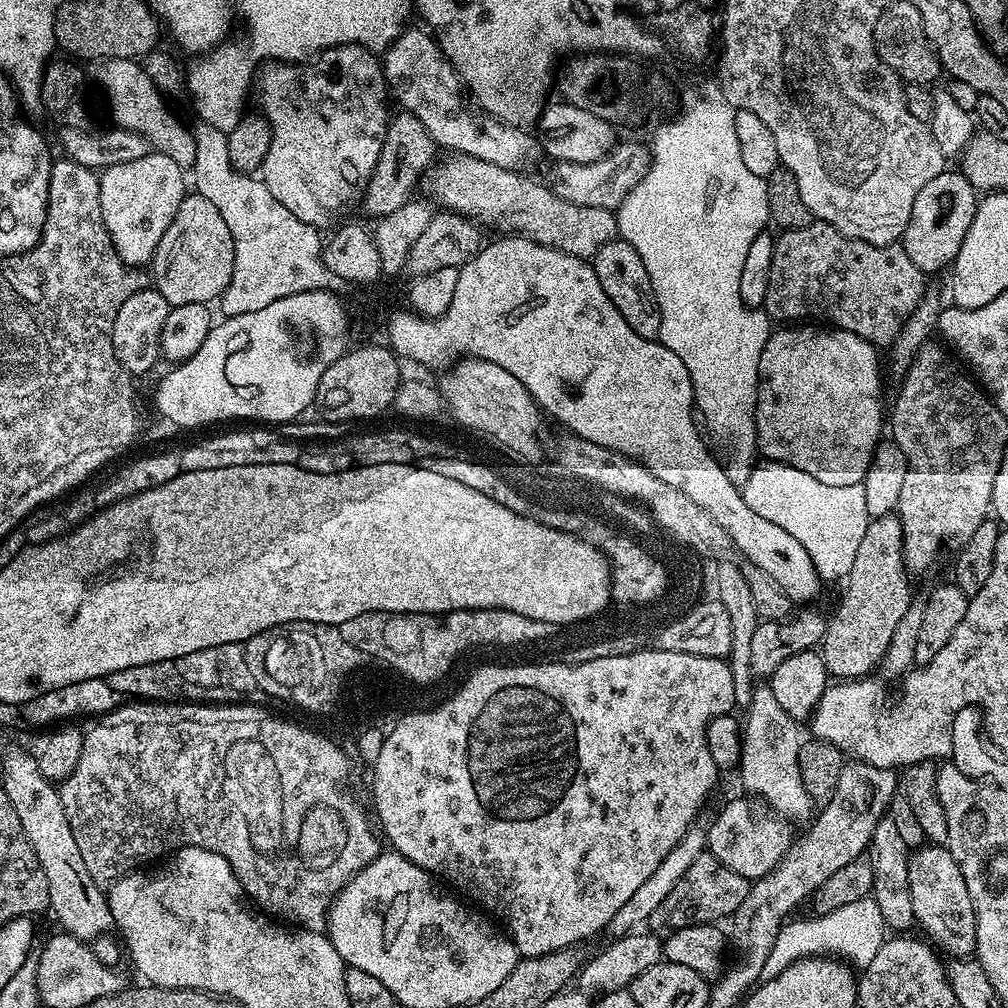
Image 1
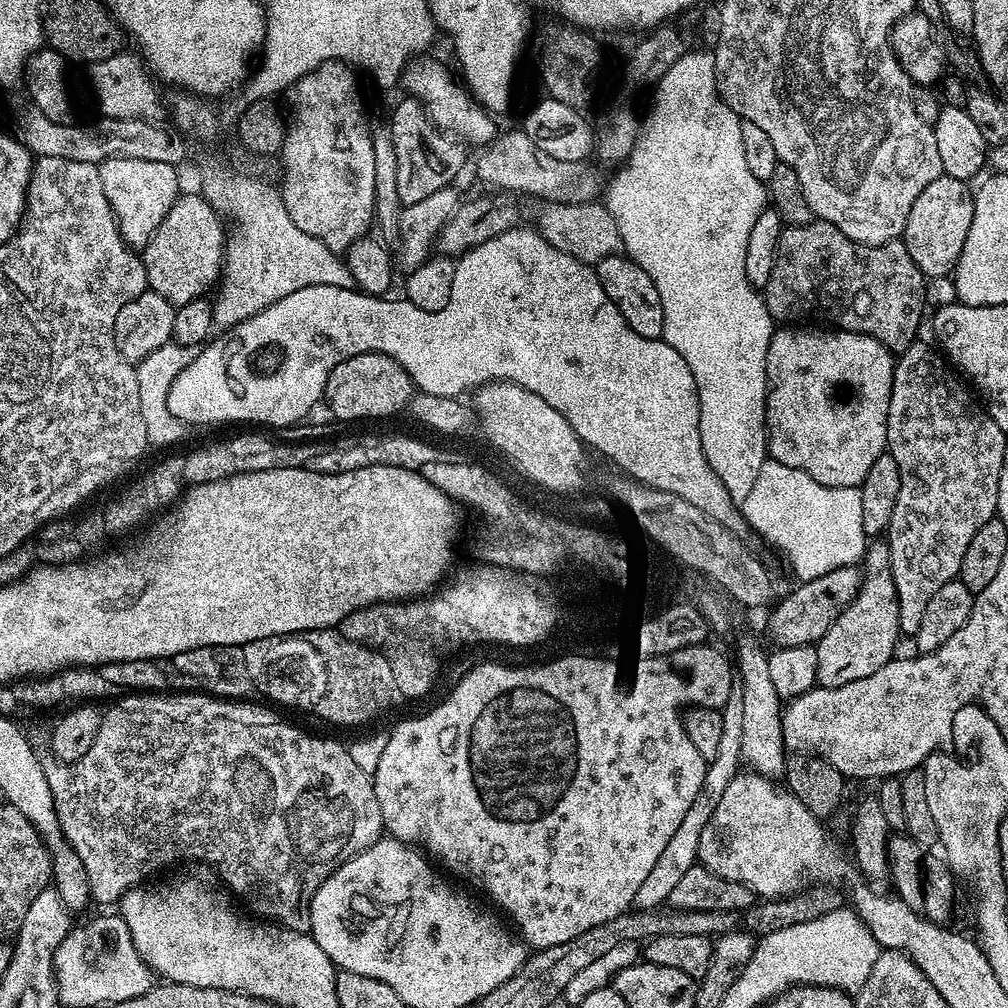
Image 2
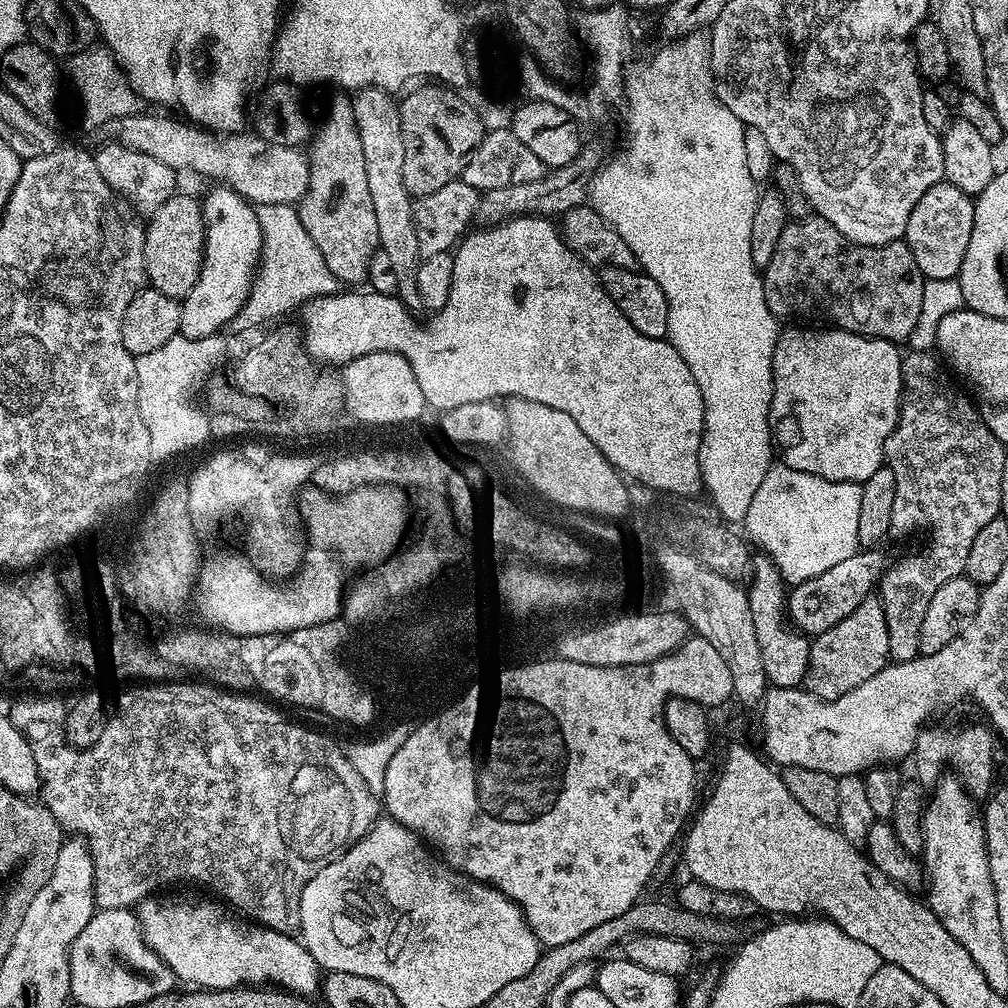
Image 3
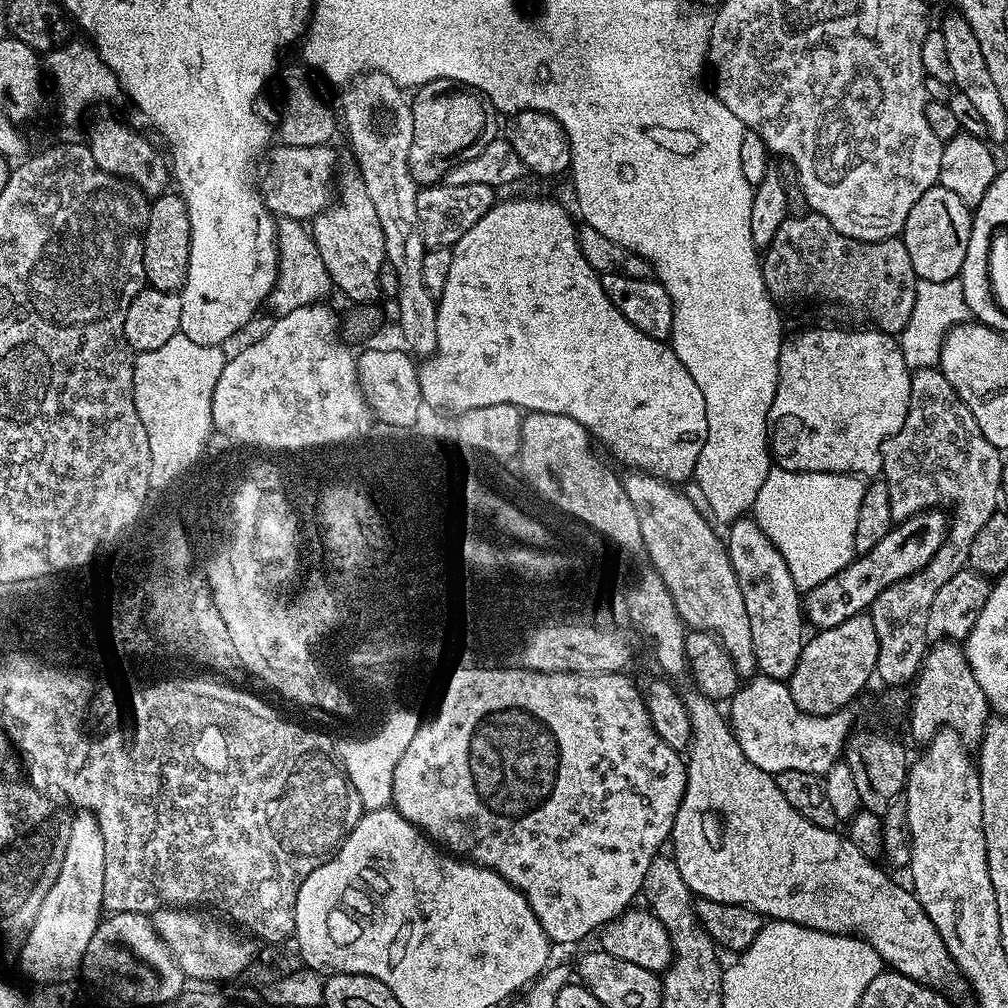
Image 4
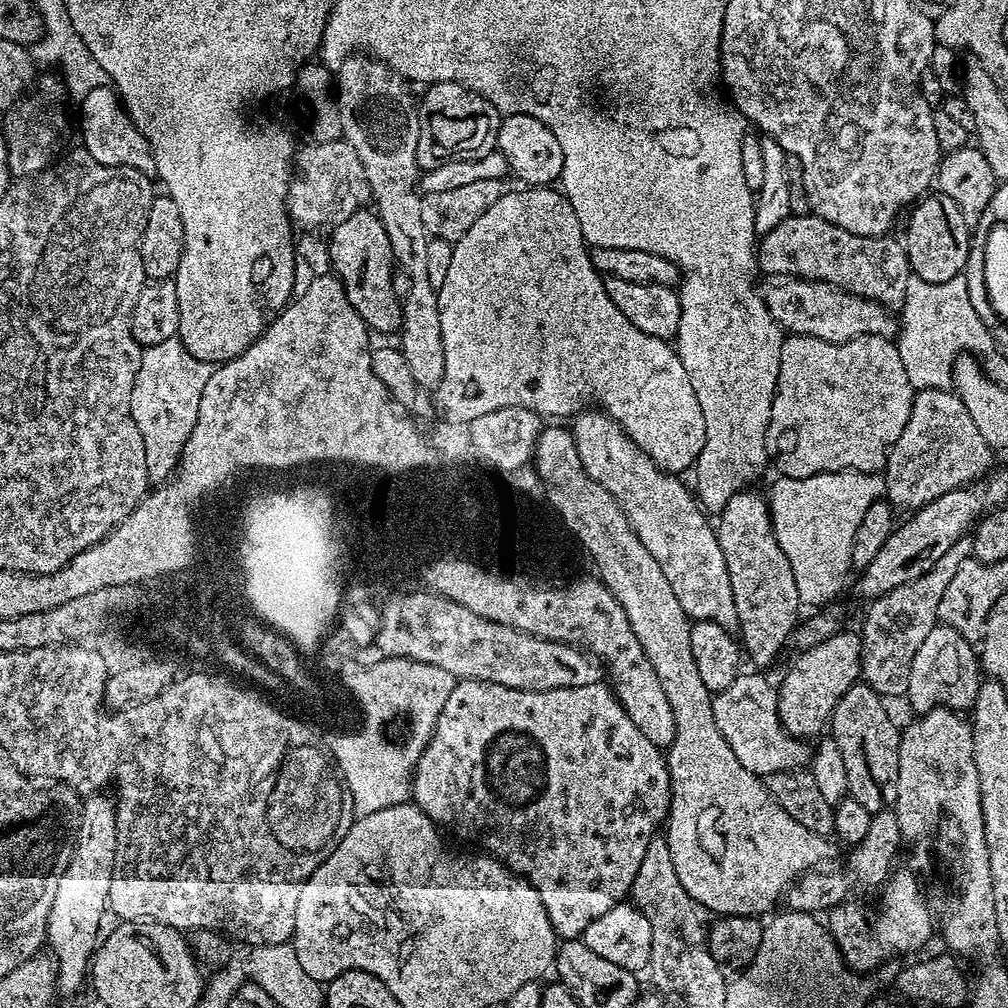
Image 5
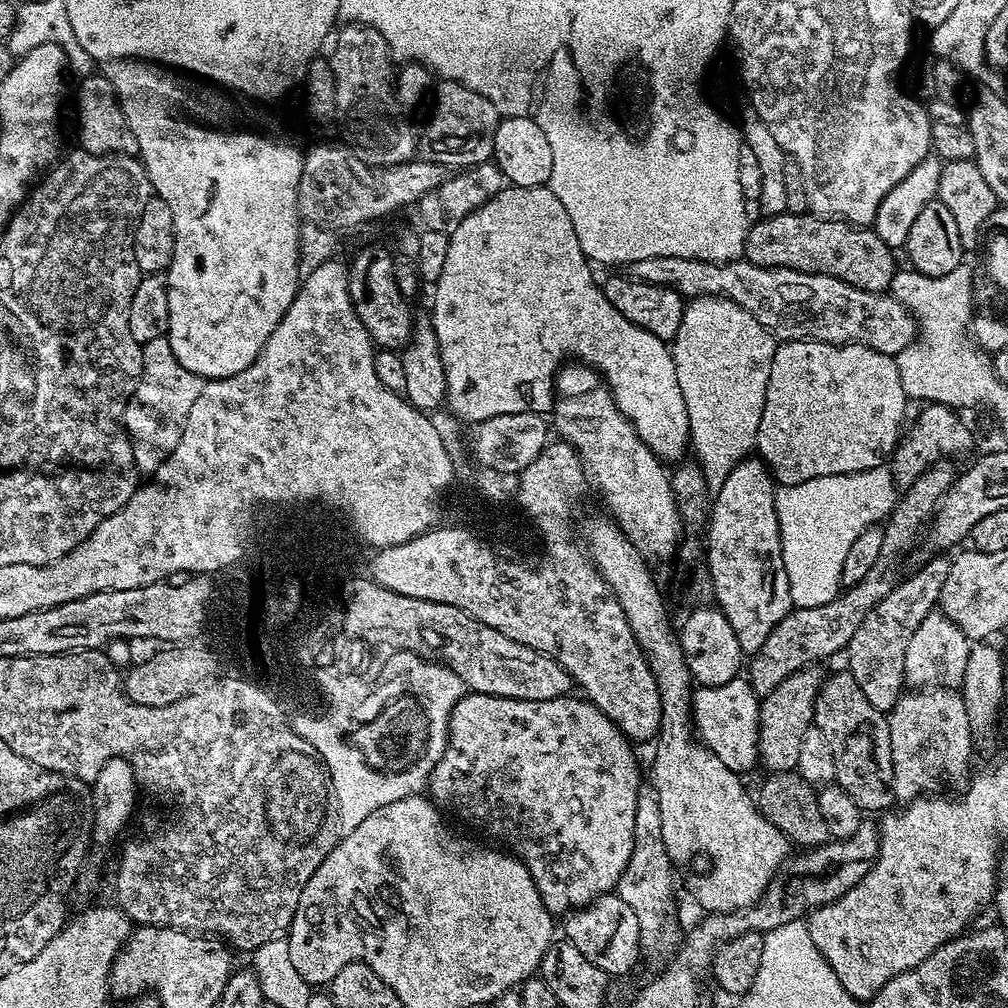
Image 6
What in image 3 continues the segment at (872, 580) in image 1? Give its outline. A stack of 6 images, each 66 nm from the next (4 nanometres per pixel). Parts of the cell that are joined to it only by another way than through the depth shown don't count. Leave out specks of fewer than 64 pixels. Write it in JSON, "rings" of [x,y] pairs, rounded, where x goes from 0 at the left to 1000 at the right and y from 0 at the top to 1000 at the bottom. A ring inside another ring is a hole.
{"rings":[[[872,594],[857,595],[855,601],[851,601],[851,605],[847,605],[847,609],[835,613],[835,617],[831,617],[831,621],[823,621],[823,625],[819,625],[815,630],[809,632],[805,636],[805,640],[804,657],[798,670],[797,682],[807,690],[811,690],[812,693],[835,692],[835,688],[847,685],[847,681],[855,681],[855,677],[859,677],[859,673],[867,673],[867,669],[876,665],[883,655],[881,649],[883,629],[879,625],[879,609]]]}

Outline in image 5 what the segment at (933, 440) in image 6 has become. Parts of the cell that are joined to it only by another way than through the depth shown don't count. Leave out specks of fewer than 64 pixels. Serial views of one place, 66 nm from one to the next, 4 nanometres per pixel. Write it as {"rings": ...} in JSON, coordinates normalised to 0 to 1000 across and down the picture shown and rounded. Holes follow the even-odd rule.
{"rings":[[[939,385],[912,386],[905,394],[905,406],[899,419],[899,427],[891,431],[891,438],[887,438],[881,445],[881,456],[875,465],[879,496],[890,505],[913,504],[942,486],[958,484],[961,480],[968,479],[972,473],[979,472],[986,460],[984,452],[986,445],[980,441],[978,435],[974,435],[970,423],[966,423],[962,411],[958,411],[958,403],[954,403],[947,388]]]}

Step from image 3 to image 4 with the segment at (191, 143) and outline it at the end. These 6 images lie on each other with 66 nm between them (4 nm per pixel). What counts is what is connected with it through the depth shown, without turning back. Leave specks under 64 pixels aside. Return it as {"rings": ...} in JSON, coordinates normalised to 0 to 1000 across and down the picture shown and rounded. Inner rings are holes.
{"rings":[[[278,143],[265,152],[266,168],[262,171],[260,193],[262,202],[275,215],[309,219],[331,194],[331,180],[335,175],[333,155],[325,145],[288,145]]]}

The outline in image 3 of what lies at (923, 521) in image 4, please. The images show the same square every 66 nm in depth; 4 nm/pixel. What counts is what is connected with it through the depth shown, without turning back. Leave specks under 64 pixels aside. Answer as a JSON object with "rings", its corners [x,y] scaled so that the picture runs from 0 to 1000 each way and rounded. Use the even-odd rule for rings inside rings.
{"rings":[[[872,543],[850,546],[843,554],[831,558],[823,565],[789,580],[780,591],[780,611],[785,622],[795,626],[803,633],[815,630],[823,621],[831,621],[835,613],[847,609],[857,595],[870,586],[872,577],[879,566],[877,552]]]}

